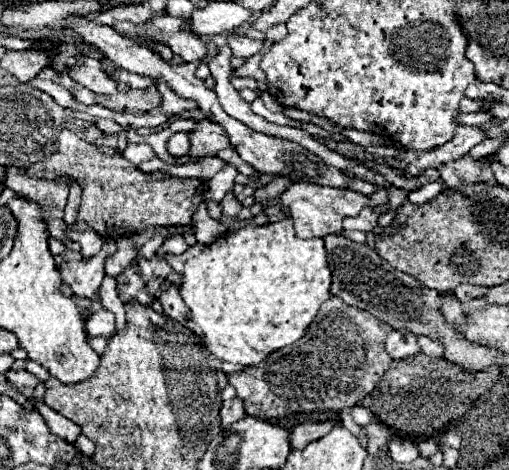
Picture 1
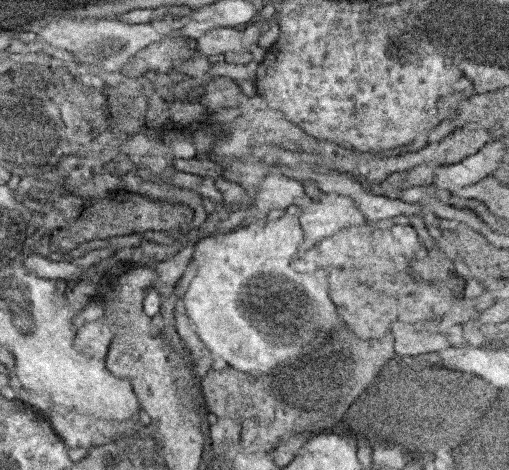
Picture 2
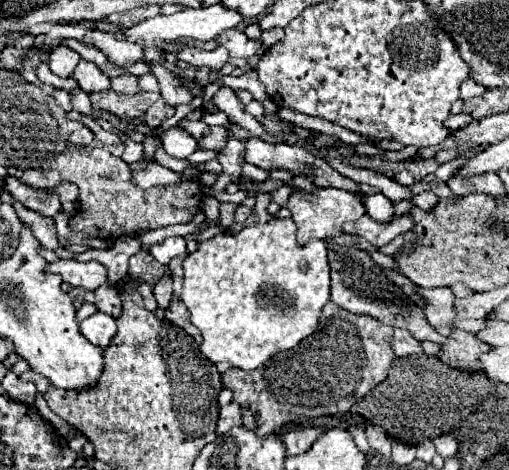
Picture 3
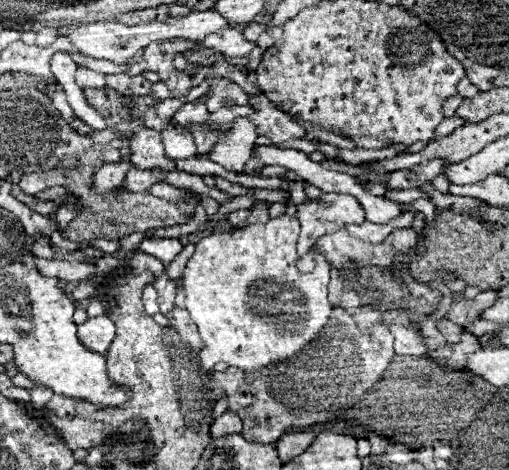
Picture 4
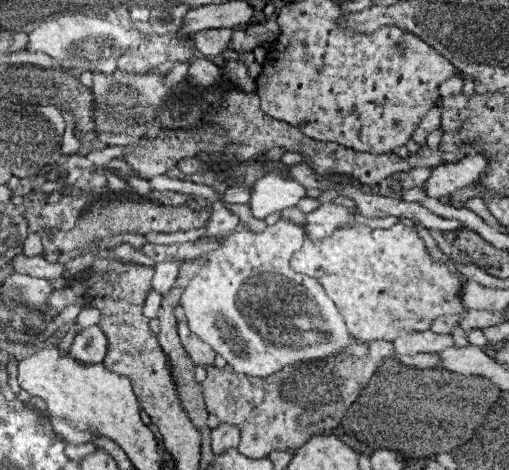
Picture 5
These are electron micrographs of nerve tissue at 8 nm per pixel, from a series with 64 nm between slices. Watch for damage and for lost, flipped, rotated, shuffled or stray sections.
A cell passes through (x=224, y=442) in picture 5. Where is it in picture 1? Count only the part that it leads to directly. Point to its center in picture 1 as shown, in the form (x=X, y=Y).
(x=233, y=410)

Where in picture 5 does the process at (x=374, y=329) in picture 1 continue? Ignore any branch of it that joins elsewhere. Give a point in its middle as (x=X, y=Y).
(x=268, y=410)

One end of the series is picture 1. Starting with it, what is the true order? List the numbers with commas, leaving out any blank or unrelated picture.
1, 3, 4, 2, 5

